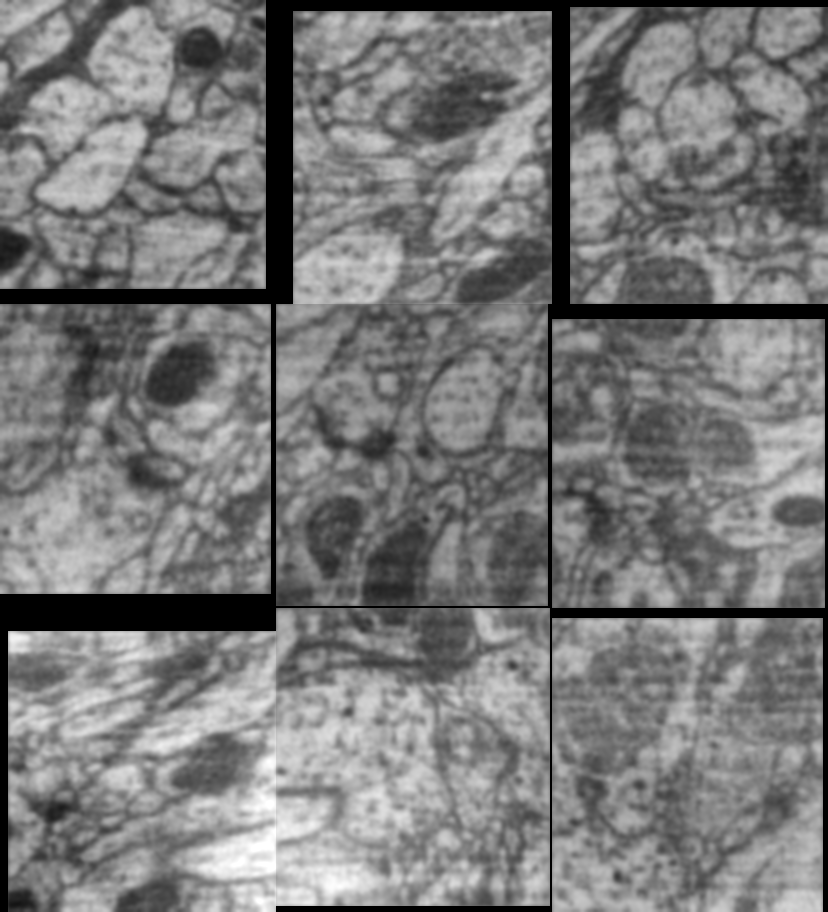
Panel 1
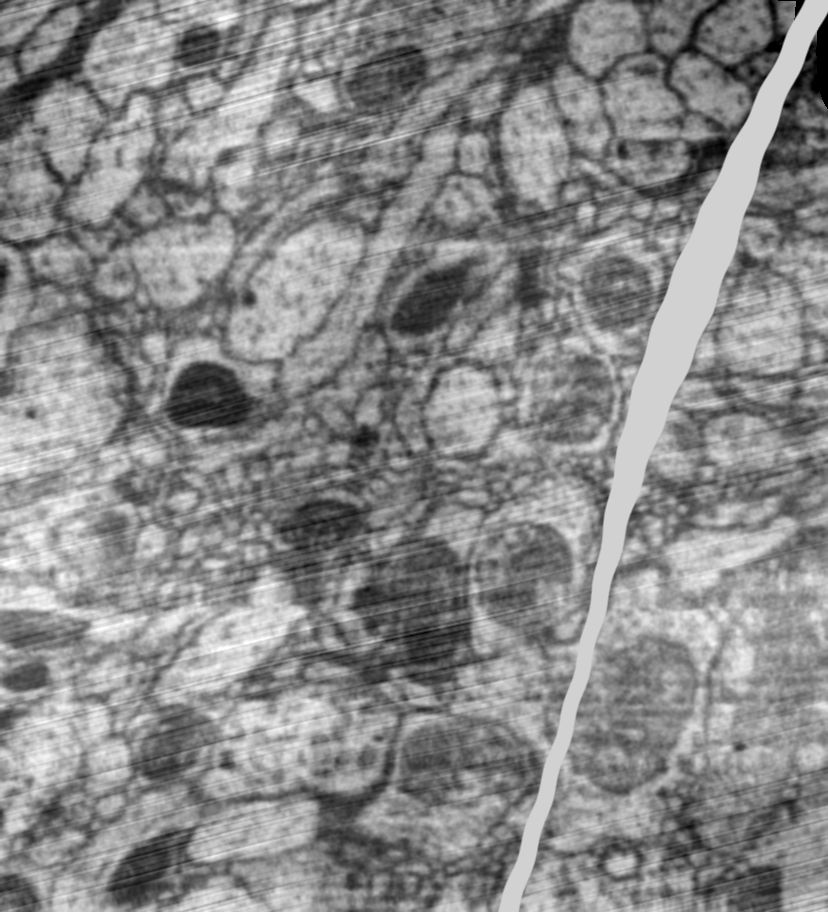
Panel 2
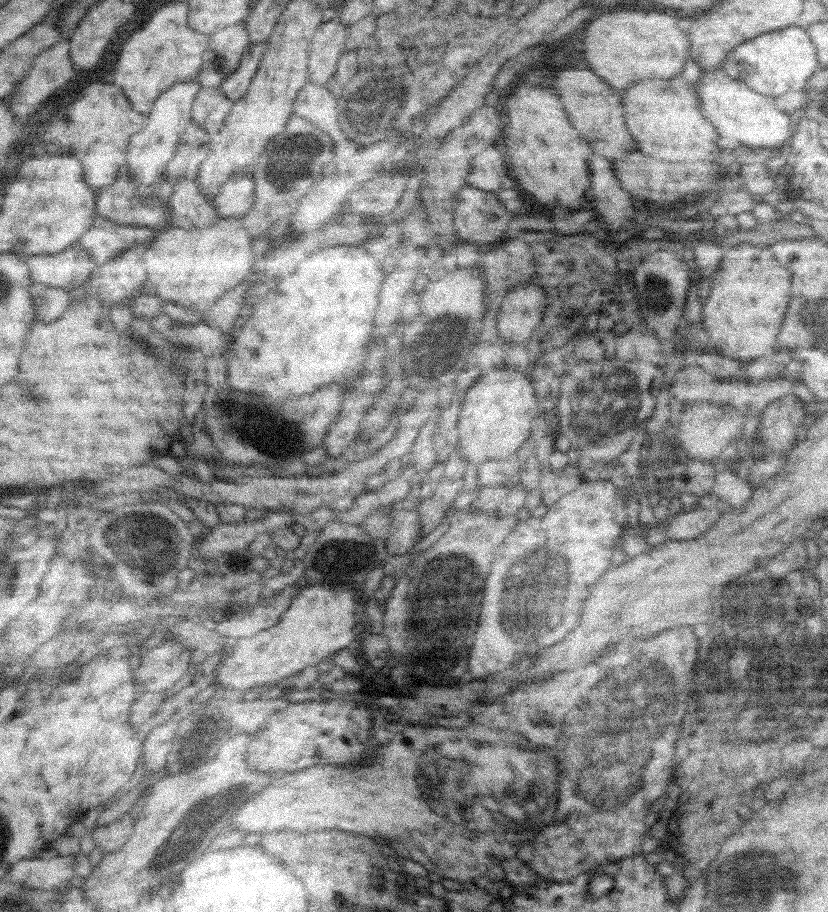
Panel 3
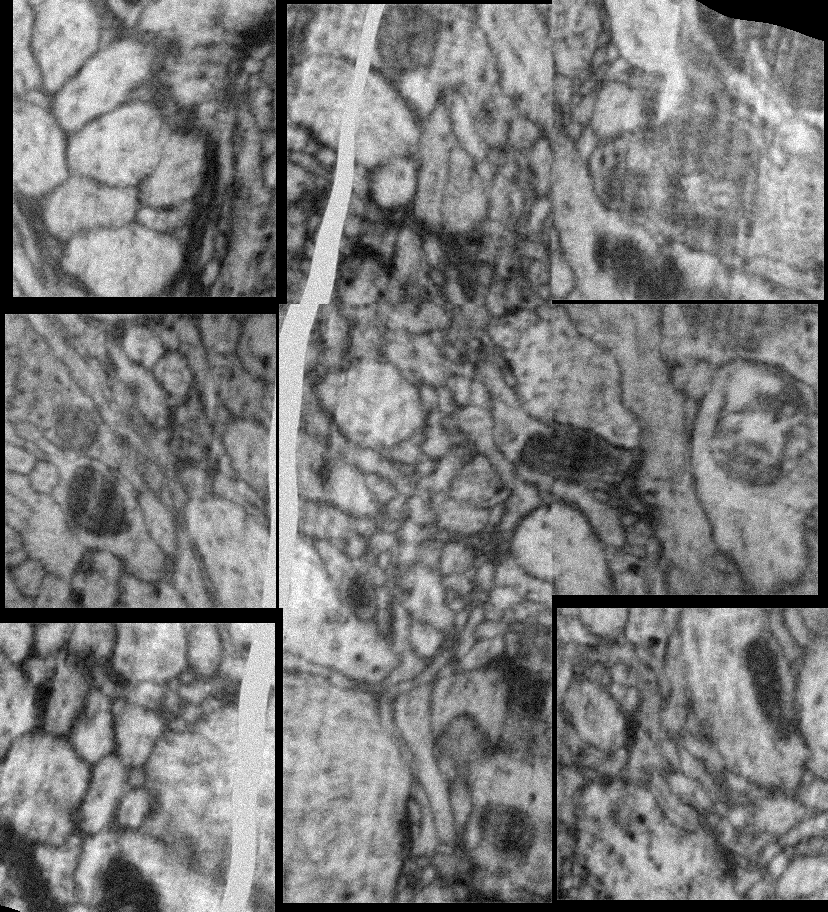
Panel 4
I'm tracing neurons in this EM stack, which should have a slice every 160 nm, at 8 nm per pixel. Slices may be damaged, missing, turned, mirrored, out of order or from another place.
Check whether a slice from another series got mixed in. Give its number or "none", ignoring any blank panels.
none

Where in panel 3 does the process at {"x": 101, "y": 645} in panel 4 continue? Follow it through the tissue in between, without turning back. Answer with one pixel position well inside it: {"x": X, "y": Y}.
{"x": 189, "y": 210}

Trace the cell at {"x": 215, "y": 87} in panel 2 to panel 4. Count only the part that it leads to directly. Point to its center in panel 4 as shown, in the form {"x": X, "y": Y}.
{"x": 30, "y": 573}

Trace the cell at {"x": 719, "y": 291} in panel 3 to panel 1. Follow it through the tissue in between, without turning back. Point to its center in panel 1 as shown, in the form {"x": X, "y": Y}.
{"x": 749, "y": 345}

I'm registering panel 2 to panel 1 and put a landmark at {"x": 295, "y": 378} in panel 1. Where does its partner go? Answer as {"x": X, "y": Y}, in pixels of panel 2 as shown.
{"x": 290, "y": 387}

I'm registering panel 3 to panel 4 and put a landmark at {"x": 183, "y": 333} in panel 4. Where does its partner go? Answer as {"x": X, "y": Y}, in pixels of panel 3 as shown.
{"x": 512, "y": 217}

